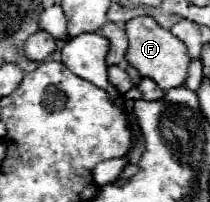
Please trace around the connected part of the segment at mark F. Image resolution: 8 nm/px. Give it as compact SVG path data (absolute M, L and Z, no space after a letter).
M140 16L140 18L132 18L130 22L126 22L126 34L130 40L130 46L126 52L128 64L132 64L142 76L152 78L162 90L184 86L190 56L186 54L186 46L176 36L172 36L170 30L160 28L148 16Z

